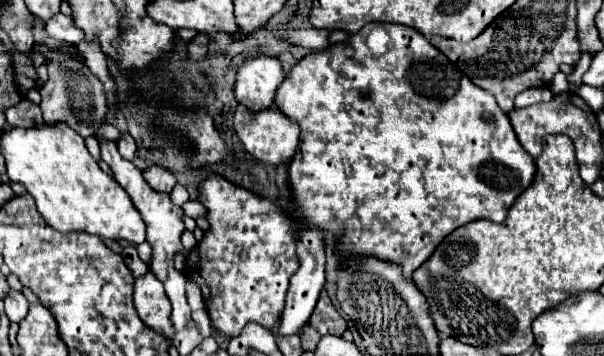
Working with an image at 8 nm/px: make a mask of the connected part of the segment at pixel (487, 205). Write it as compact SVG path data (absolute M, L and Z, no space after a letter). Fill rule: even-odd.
M367 23L361 31L349 35L349 39L345 39L343 43L335 43L323 51L313 51L313 53L305 55L303 59L299 59L293 65L289 77L279 85L279 89L275 93L275 105L283 111L283 115L297 121L299 129L301 129L299 151L295 153L295 157L289 163L289 187L293 187L293 203L297 203L297 207L289 207L289 211L285 211L283 207L279 207L279 203L263 199L263 197L255 195L253 191L243 189L243 187L227 181L225 177L221 177L217 173L209 175L199 187L199 203L207 209L205 217L209 221L209 229L205 231L203 239L187 255L183 275L197 281L197 285L201 287L201 293L203 293L207 313L209 313L215 329L219 333L225 333L227 337L237 337L249 321L259 323L261 327L269 329L271 333L275 331L279 317L281 317L281 311L285 307L285 295L289 289L289 279L299 267L299 259L297 259L297 251L295 251L297 239L299 239L297 237L299 227L317 227L325 235L325 239L329 237L329 241L331 241L329 245L331 245L333 253L339 257L345 257L345 259L375 257L379 261L399 265L403 269L405 277L411 277L413 271L419 269L433 255L435 247L457 227L461 227L469 221L475 221L475 219L489 219L489 221L501 223L507 217L507 211L513 205L513 201L533 181L533 175L535 175L533 157L529 157L529 153L519 147L519 141L517 141L515 131L509 123L509 117L499 109L495 97L489 95L489 91L483 91L481 87L473 85L461 71L451 67L449 59L441 51L437 51L437 47L433 47L425 39L425 35L413 31L413 27L385 23L383 27L391 35L389 51L381 57L371 57L369 55L371 51L367 49L365 39L375 25L379 25L379 23Z

